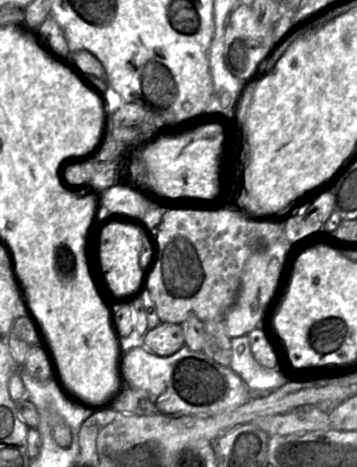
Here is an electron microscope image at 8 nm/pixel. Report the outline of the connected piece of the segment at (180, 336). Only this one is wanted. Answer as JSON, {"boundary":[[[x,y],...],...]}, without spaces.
{"boundary":[[[160,323],[149,329],[143,337],[143,347],[157,356],[171,356],[185,345],[184,333],[180,324]]]}

